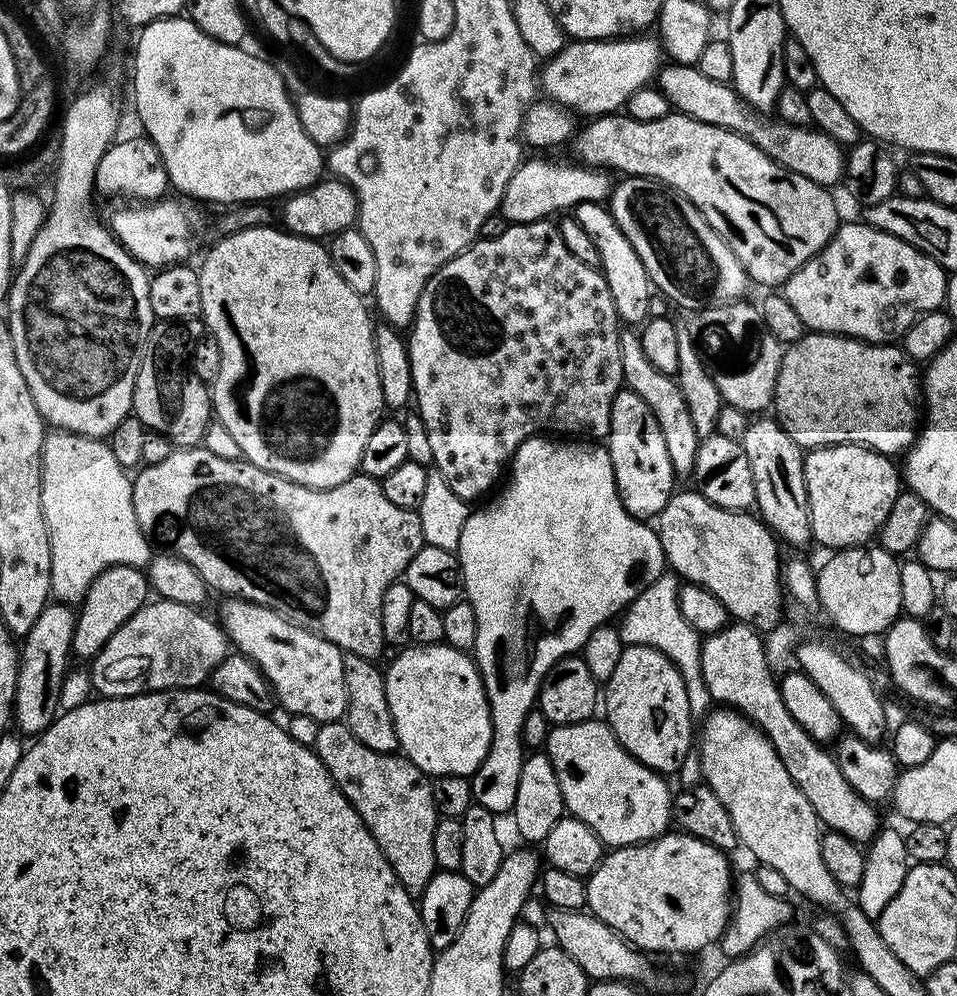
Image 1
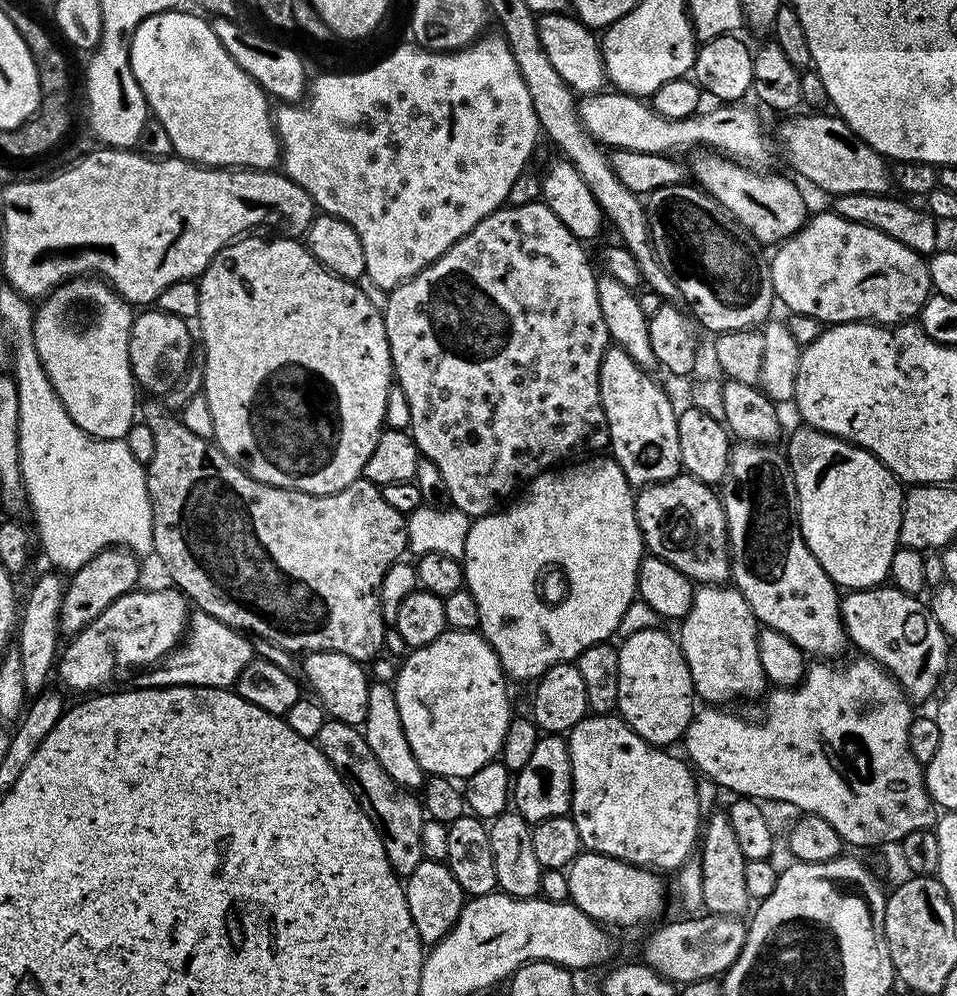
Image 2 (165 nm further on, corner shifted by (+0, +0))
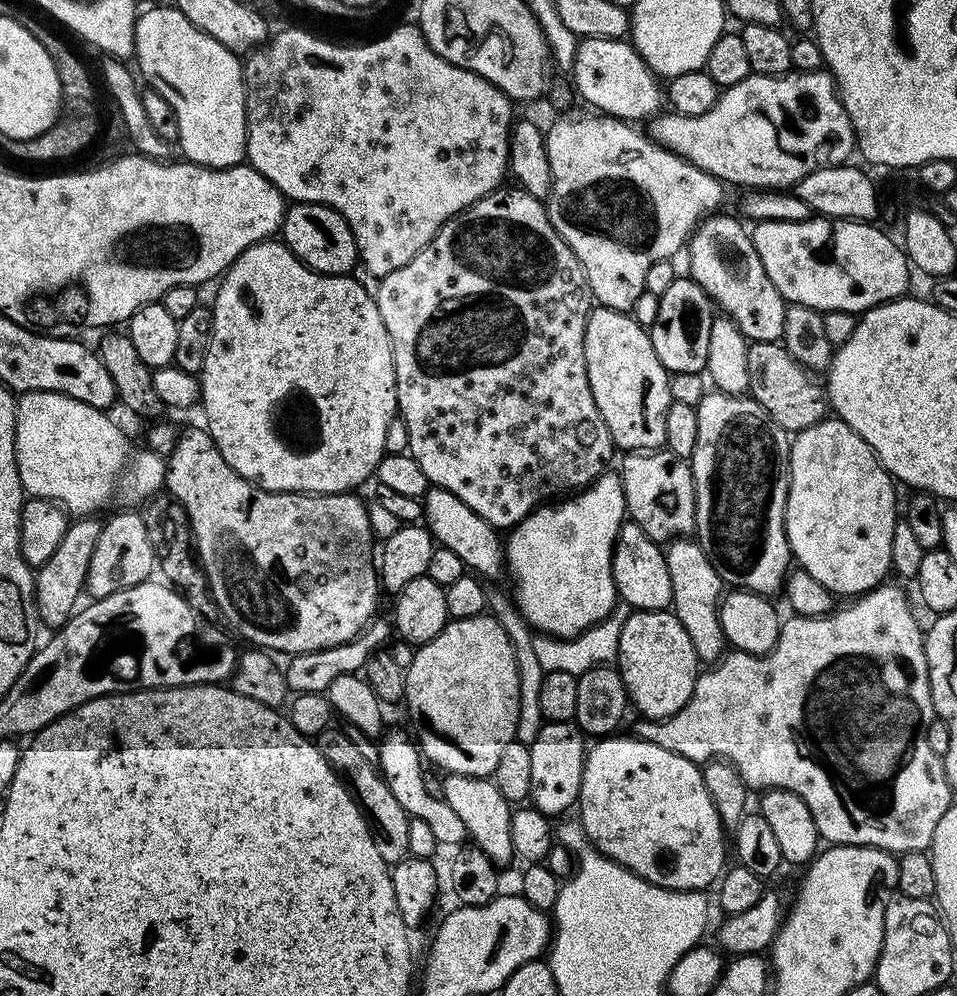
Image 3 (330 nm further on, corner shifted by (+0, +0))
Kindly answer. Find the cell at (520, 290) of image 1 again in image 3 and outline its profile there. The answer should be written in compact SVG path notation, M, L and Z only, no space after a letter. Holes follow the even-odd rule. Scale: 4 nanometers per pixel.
M519 186L508 187L491 192L447 220L438 234L434 234L432 241L421 252L414 254L414 258L410 258L402 270L394 270L394 274L379 277L377 284L380 285L374 288L378 314L382 314L382 322L386 322L386 334L390 334L396 375L396 407L409 435L408 455L418 462L418 466L422 466L422 474L426 474L429 485L450 490L454 498L466 502L474 514L486 518L486 522L498 530L515 528L553 497L560 498L587 488L604 475L614 453L610 430L598 414L598 406L590 390L590 378L586 374L586 322L594 307L586 274L574 250L570 250L558 230L554 230L545 201L534 198Z

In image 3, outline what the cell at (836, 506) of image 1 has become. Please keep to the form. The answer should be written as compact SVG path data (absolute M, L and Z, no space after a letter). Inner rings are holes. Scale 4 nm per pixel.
M825 418L819 420L814 426L810 426L806 430L795 433L790 440L790 451L788 454L788 501L784 507L786 538L788 539L788 545L792 551L795 563L799 565L806 574L810 574L810 578L822 582L822 586L826 586L826 590L835 594L837 597L848 596L847 598L856 598L863 593L870 592L872 589L880 587L881 584L885 583L887 576L884 575L889 575L892 567L890 545L892 545L894 530L898 523L898 517L896 517L895 487L897 488L897 485L894 483L892 475L880 465L880 459L874 454L874 450L871 446L854 430L850 430L850 426L846 426L846 422L842 422L839 418Z

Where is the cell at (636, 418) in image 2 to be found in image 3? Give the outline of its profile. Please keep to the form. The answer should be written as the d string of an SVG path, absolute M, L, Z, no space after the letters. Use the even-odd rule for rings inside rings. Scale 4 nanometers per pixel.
M596 306L586 322L584 349L590 390L594 394L598 414L610 430L613 445L617 449L624 448L625 453L663 449L666 445L666 410L672 405L668 385L670 373L664 369L662 362L658 362L658 354L654 354L649 329L641 325L632 314Z

